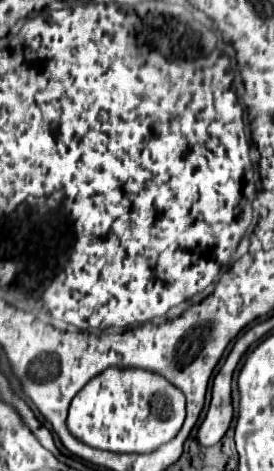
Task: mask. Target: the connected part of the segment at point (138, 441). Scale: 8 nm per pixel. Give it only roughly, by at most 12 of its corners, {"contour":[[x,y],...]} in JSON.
{"contour":[[109,367],[79,391],[69,431],[95,449],[151,453],[185,395],[147,369]]}

